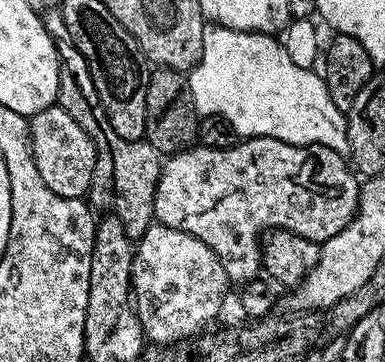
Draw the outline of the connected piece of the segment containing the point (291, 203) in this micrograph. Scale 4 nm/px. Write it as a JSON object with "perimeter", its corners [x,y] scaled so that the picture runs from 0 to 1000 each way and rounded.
{"perimeter":[[[644,378],[623,387],[613,401],[592,412],[545,412],[530,401],[509,398],[499,409],[473,412],[465,423],[442,425],[421,448],[416,494],[405,517],[400,608],[429,627],[444,627],[460,638],[486,641],[496,652],[509,652],[512,660],[527,666],[561,699],[564,715],[574,721],[574,732],[590,751],[600,782],[616,782],[616,776],[621,776],[618,782],[639,782],[660,776],[675,762],[678,724],[673,715],[673,682],[678,674],[678,646],[686,638],[706,627],[748,633],[753,644],[769,644],[805,666],[831,671],[852,666],[865,649],[875,649],[875,638],[886,638],[912,613],[912,602],[919,599],[927,575],[927,547],[935,519],[935,492],[917,475],[904,436],[894,425],[865,417],[842,401],[753,401],[730,384],[709,384],[706,378]]]}

